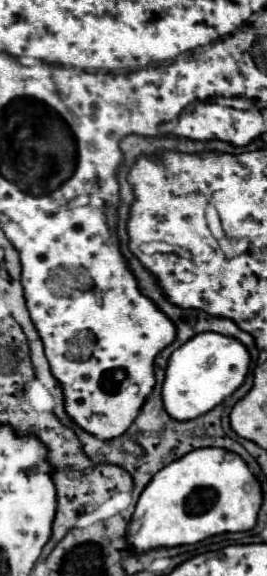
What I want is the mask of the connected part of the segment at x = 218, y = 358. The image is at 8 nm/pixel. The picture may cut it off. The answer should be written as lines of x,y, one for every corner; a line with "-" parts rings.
202,332
172,352
162,386
164,408
174,420
190,420
218,406
226,396
238,390
248,374
250,354
236,338

